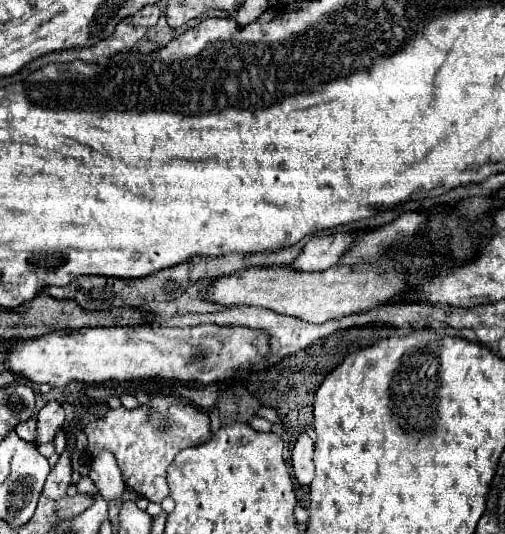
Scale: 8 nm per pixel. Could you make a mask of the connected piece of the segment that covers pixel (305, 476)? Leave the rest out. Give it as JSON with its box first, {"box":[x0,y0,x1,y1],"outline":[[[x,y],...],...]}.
{"box":[291,434,315,484],"outline":[[[301,434],[293,448],[293,456],[291,456],[293,474],[299,484],[311,484],[313,480],[315,470],[313,470],[311,456],[313,456],[313,440],[307,434]]]}

